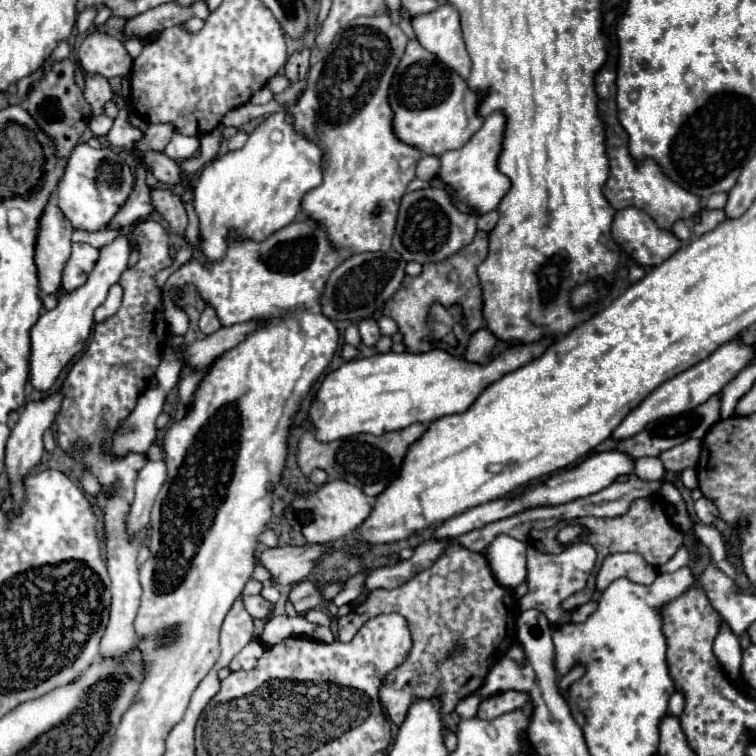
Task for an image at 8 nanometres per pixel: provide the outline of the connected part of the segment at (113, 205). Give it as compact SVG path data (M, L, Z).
M77 144L71 152L65 174L57 182L57 204L73 228L97 232L103 230L117 214L117 210L125 204L127 196L133 190L133 182L135 180L131 168L117 152L111 148L95 150L89 144Z

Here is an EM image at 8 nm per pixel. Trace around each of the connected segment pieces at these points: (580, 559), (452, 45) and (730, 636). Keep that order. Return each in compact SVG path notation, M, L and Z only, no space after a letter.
M587 542L569 544L561 554L545 554L545 552L539 552L539 550L529 546L527 548L527 570L529 570L527 584L529 584L529 590L519 600L519 608L521 610L535 608L535 610L543 612L553 626L567 624L569 622L569 612L565 612L561 608L561 602L565 598L569 598L571 594L585 588L587 578L593 572L593 566L595 566L595 550Z
M443 4L437 12L415 16L413 30L419 44L425 50L433 52L441 62L451 66L461 78L469 76L471 60L465 50L459 12L451 4Z
M721 622L719 634L715 636L715 642L713 642L713 654L719 660L725 674L733 682L739 682L739 676L741 676L741 672L739 672L741 670L741 646L739 646L739 638L733 634L733 630L727 626L727 622Z

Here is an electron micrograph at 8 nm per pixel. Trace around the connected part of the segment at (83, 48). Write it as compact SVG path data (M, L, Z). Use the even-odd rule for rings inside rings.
M93 30L91 34L87 34L77 50L77 56L87 74L101 74L105 78L127 78L131 72L133 58L127 54L123 42L107 32Z

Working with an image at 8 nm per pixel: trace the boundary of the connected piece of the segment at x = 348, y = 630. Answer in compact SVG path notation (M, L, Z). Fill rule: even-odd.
M453 544L429 570L419 572L405 586L395 590L371 590L363 604L339 618L339 642L351 642L369 618L389 612L397 612L409 622L413 640L409 658L397 666L391 676L385 676L379 688L387 718L399 726L415 696L441 696L443 712L447 714L453 712L463 698L477 692L491 666L501 660L515 642L519 608L511 592L495 582L483 554ZM455 642L461 644L465 652L449 656Z

